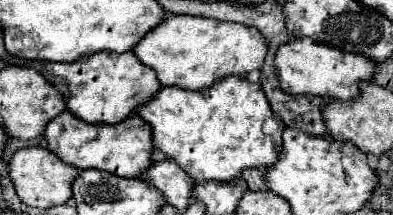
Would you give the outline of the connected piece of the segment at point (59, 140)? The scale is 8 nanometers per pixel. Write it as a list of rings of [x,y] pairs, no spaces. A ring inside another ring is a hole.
[[[64,111],[48,123],[44,137],[52,153],[56,153],[62,161],[78,169],[100,169],[116,173],[118,177],[140,177],[140,173],[144,173],[144,169],[150,169],[152,165],[152,127],[138,115],[132,115],[118,125],[92,125],[78,119],[70,111]]]

